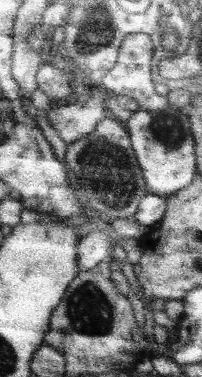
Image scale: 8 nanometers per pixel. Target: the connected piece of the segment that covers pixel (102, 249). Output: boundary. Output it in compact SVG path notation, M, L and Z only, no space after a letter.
M96 231L96 233L88 235L88 237L84 237L80 241L80 247L78 247L80 273L92 271L94 267L98 267L106 259L110 259L112 249L114 249L114 243L112 243L112 239L110 239L110 235L106 231Z

